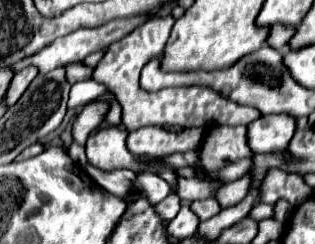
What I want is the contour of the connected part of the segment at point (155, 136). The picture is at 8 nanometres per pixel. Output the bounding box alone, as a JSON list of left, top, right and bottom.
[127,126,205,158]

